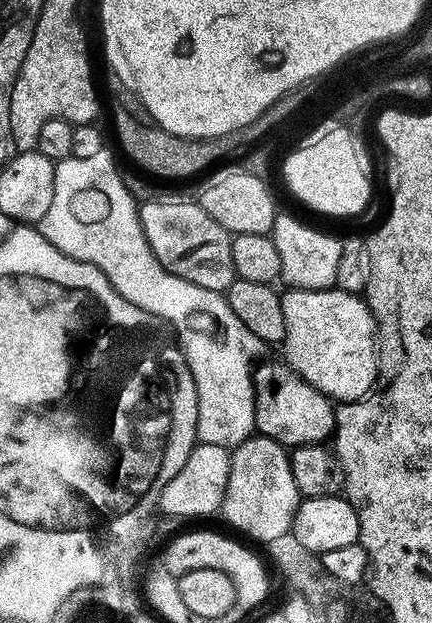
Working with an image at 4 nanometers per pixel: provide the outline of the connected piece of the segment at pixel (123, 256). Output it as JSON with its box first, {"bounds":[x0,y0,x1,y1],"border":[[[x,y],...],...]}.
{"bounds":[39,152,263,448],"border":[[[102,152],[95,156],[87,156],[86,158],[64,158],[62,162],[56,163],[56,168],[57,183],[55,184],[55,196],[51,196],[51,208],[47,208],[47,216],[43,216],[39,223],[39,229],[42,236],[46,238],[52,246],[59,248],[59,252],[63,252],[67,256],[71,256],[80,262],[86,262],[92,266],[97,266],[99,272],[103,272],[103,276],[107,276],[109,283],[111,283],[128,302],[135,304],[139,308],[143,308],[148,314],[154,314],[154,316],[161,319],[162,322],[172,327],[176,337],[179,339],[180,345],[184,349],[185,358],[189,361],[189,371],[193,374],[193,379],[197,385],[197,436],[201,442],[215,444],[216,446],[224,446],[226,448],[234,448],[243,444],[248,438],[252,438],[255,434],[255,427],[257,424],[257,421],[255,420],[253,375],[255,373],[255,367],[262,357],[262,355],[260,356],[261,350],[263,350],[263,343],[259,340],[259,336],[255,336],[255,332],[251,332],[251,328],[247,328],[247,324],[243,324],[243,320],[239,320],[239,316],[235,316],[235,312],[231,312],[231,304],[224,293],[208,290],[207,288],[199,288],[195,284],[191,284],[187,280],[183,280],[171,272],[167,272],[167,268],[163,268],[163,264],[159,264],[155,252],[151,252],[149,241],[141,227],[141,215],[139,213],[138,203],[126,188],[122,171],[117,171],[117,166],[113,163],[113,158],[108,152]]]}

